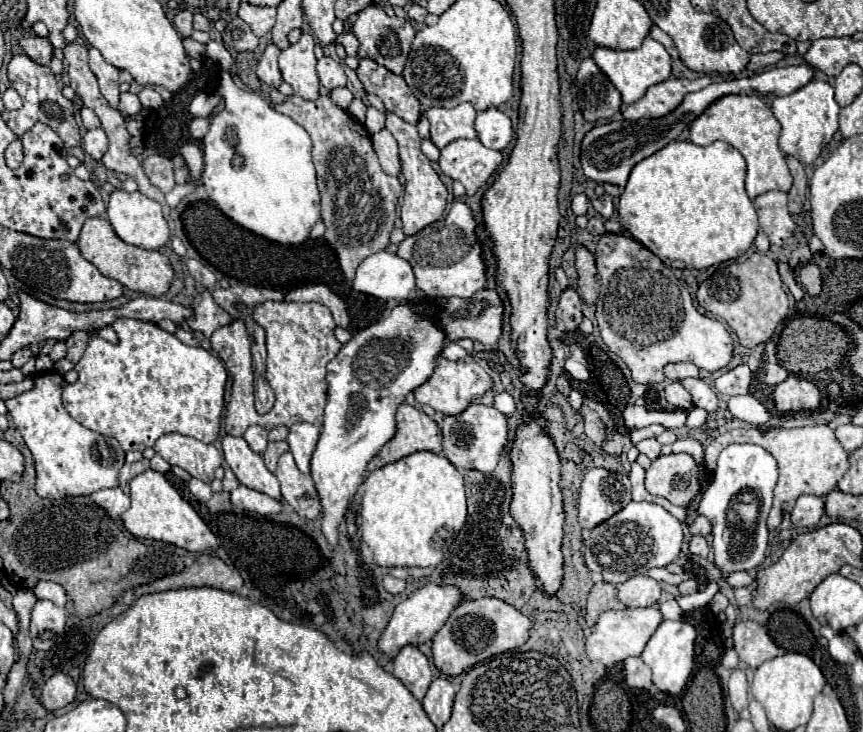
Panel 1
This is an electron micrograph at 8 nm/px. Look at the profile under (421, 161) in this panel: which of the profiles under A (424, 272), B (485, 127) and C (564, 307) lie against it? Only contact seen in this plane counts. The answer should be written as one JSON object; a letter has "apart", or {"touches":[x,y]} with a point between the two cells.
{"A":{"touches":[425,227]},"B":"apart","C":"apart"}

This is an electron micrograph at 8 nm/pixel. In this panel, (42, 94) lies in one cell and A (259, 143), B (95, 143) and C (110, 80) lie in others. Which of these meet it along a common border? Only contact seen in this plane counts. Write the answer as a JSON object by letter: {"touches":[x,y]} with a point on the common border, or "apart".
{"A":"apart","B":{"touches":[82,146]},"C":"apart"}

